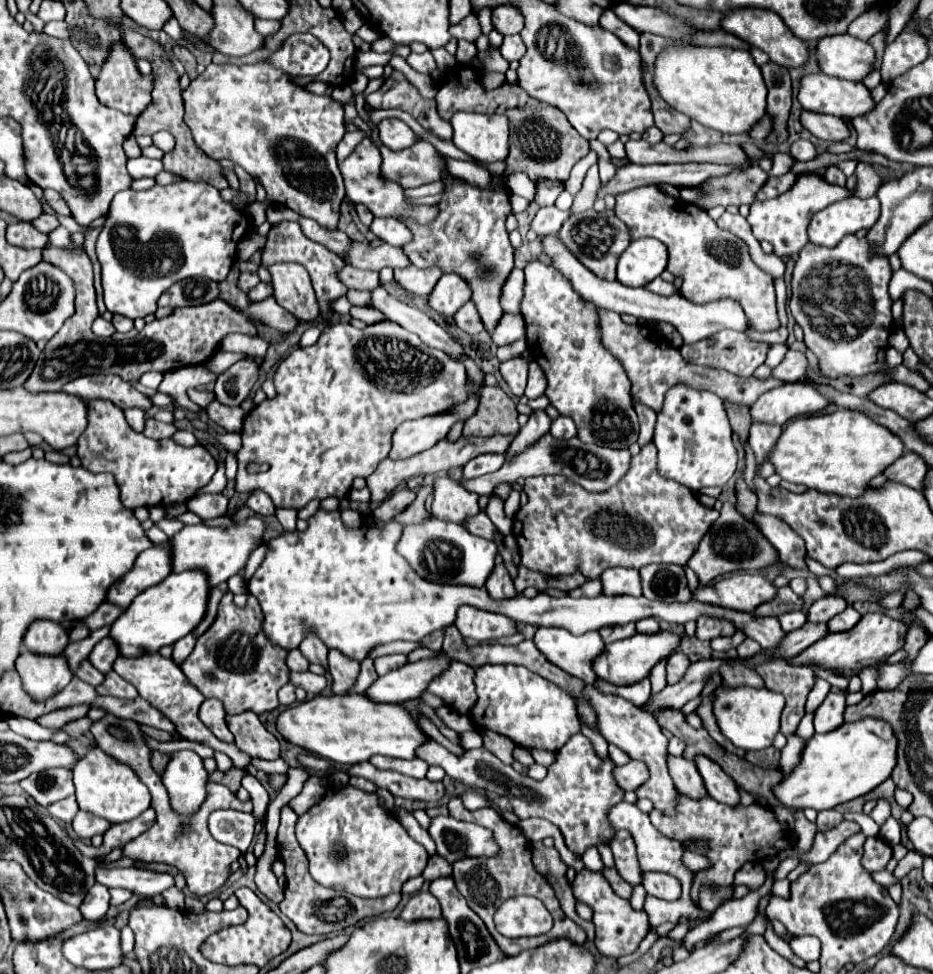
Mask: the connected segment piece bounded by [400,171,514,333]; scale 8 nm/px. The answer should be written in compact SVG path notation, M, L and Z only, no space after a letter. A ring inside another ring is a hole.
M444 171L440 179L444 183L444 195L436 205L438 215L434 221L420 225L412 219L400 217L400 221L414 233L414 239L402 247L402 251L406 251L406 257L416 267L438 265L444 273L462 275L472 287L472 301L478 305L486 331L492 333L502 317L498 295L500 287L514 269L514 249L508 241L508 231L504 225L506 217L512 213L510 197L506 191L478 189L448 171Z

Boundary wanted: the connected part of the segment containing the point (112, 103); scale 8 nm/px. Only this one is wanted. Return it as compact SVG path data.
M116 43L114 49L110 51L108 61L100 69L100 77L96 79L96 95L98 95L100 103L104 103L106 107L112 107L112 109L118 109L126 115L138 117L150 105L152 83L154 83L154 77L152 75L140 75L136 69L136 61L130 55L130 51L122 43Z

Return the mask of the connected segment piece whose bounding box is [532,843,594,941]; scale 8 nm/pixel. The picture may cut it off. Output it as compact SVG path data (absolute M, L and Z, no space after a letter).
M534 843L532 845L532 853L534 853L534 867L550 881L550 885L556 891L556 897L560 899L562 911L566 913L566 917L570 917L572 921L576 921L580 927L584 927L584 931L588 933L588 937L594 941L594 925L590 921L582 921L574 909L574 895L572 889L566 881L566 865L560 859L558 851L554 847L544 847L544 843Z

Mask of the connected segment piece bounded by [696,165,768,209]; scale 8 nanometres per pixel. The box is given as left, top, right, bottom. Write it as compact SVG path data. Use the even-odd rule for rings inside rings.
M752 165L750 169L742 173L730 173L728 177L710 179L702 187L708 189L708 199L698 201L696 205L702 209L712 209L716 205L752 205L756 201L756 193L766 183L768 173L764 173L758 165Z

